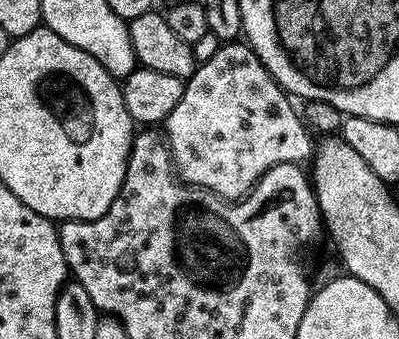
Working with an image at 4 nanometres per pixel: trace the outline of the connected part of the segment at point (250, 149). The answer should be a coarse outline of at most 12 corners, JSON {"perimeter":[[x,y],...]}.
{"perimeter":[[247,43],[162,125],[177,177],[235,202],[314,140]]}

